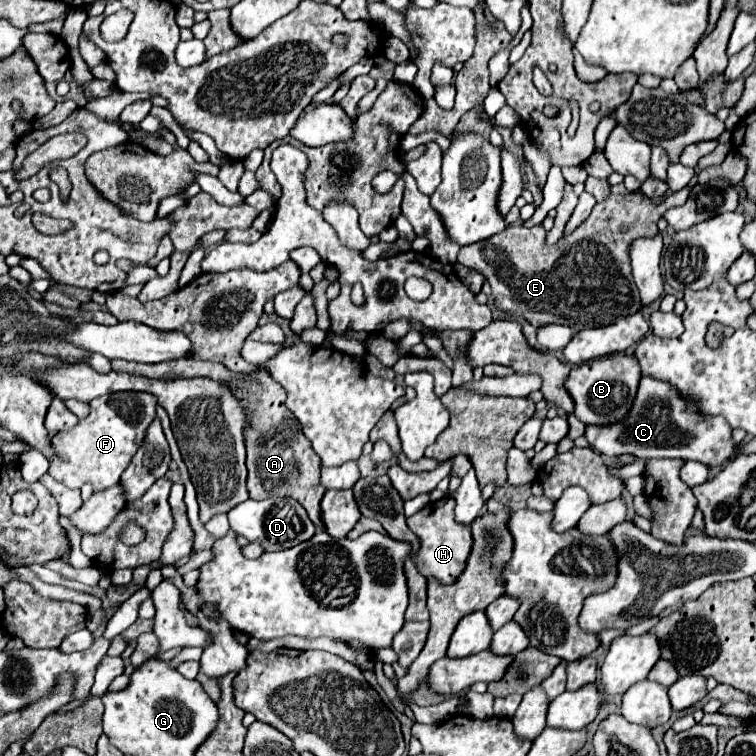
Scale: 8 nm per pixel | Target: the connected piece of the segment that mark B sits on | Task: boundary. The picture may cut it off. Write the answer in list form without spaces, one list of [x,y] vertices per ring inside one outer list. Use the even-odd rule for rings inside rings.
[[[619,352],[573,367],[569,377],[565,379],[565,389],[569,389],[573,397],[577,419],[581,419],[585,425],[607,425],[627,415],[637,393],[639,379],[641,369],[637,365],[637,359],[633,355]]]

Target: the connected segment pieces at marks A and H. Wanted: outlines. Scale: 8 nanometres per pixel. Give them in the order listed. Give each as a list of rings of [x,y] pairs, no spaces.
[[[113,359],[111,361],[111,367],[113,371],[121,371],[121,373],[133,373],[133,375],[143,375],[143,377],[151,377],[151,379],[175,379],[175,377],[211,377],[211,379],[219,379],[219,381],[225,381],[237,397],[241,397],[241,403],[243,407],[249,411],[249,421],[251,421],[251,427],[247,429],[249,433],[245,433],[245,439],[247,439],[247,469],[249,469],[249,475],[247,475],[247,491],[249,491],[249,497],[251,499],[265,499],[265,497],[277,497],[277,495],[289,495],[293,499],[297,499],[305,511],[309,513],[309,519],[321,529],[325,531],[323,527],[323,521],[321,521],[321,499],[323,499],[323,493],[327,491],[323,485],[321,485],[321,461],[317,457],[317,453],[311,449],[311,443],[309,439],[303,435],[301,431],[301,425],[299,421],[293,417],[293,413],[287,409],[285,405],[285,389],[273,381],[269,377],[269,371],[267,369],[261,369],[255,373],[253,379],[249,377],[241,377],[237,373],[231,373],[227,367],[219,365],[219,363],[209,363],[209,361],[197,361],[197,359],[177,359],[177,361],[165,361],[165,363],[155,363],[155,365],[145,365],[145,363],[131,363],[131,361],[121,361],[121,359]]]
[[[445,497],[441,501],[429,503],[425,509],[421,509],[419,513],[415,513],[413,517],[407,519],[409,529],[421,539],[421,549],[413,557],[413,563],[417,565],[417,569],[421,571],[423,577],[433,575],[443,585],[453,583],[463,573],[467,555],[469,555],[471,543],[473,543],[471,529],[467,525],[457,525],[453,521],[453,509],[455,509],[455,501]]]

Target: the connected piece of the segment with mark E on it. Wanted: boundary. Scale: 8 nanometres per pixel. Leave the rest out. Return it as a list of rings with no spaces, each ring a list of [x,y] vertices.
[[[689,187],[673,193],[671,203],[667,199],[653,203],[641,193],[611,193],[609,201],[595,207],[589,219],[555,245],[545,243],[543,225],[531,229],[507,225],[489,241],[461,247],[457,263],[483,273],[491,281],[497,307],[527,319],[537,329],[551,323],[569,325],[573,331],[611,325],[641,309],[639,291],[631,275],[631,243],[639,237],[655,237],[661,215],[671,205],[683,205],[687,197]]]

